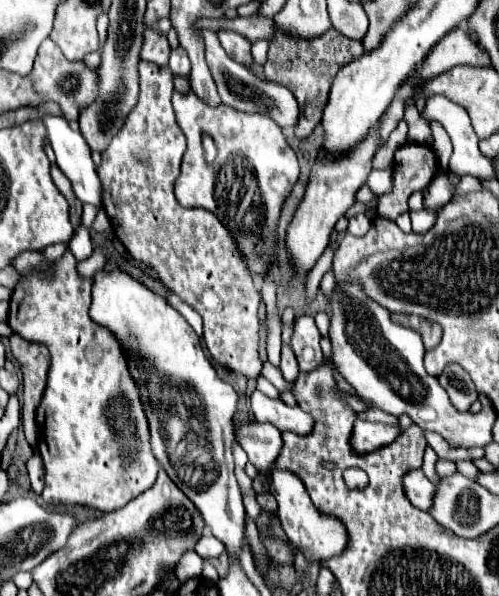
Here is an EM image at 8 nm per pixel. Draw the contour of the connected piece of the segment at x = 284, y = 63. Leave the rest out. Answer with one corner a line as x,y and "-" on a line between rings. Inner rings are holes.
328,30
322,36
316,36
312,40
298,38
286,32
278,32
274,40
270,42
268,50
268,62
264,66
266,80
282,82
294,96
298,96
298,104
302,110
302,116
296,126
296,136
306,138
322,118
322,108
326,104
326,92
330,90
330,82
334,80
334,74
348,62
362,56
362,42
346,38
338,34
336,30
-
328,34
328,40
326,40

